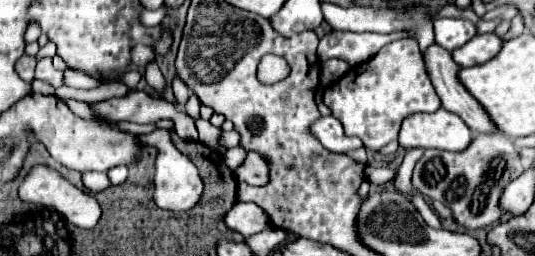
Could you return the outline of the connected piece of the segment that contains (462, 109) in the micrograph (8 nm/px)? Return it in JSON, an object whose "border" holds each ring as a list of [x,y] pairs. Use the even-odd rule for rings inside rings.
{"border":[[[433,43],[431,47],[427,47],[427,51],[423,51],[423,61],[427,67],[427,75],[441,99],[443,109],[459,115],[475,133],[499,133],[499,129],[495,129],[495,123],[491,121],[491,117],[487,117],[487,111],[483,109],[483,105],[479,105],[479,101],[475,101],[475,97],[471,97],[471,93],[467,93],[467,89],[463,89],[463,83],[459,81],[461,65],[457,65],[453,61],[453,57],[447,49]]]}

